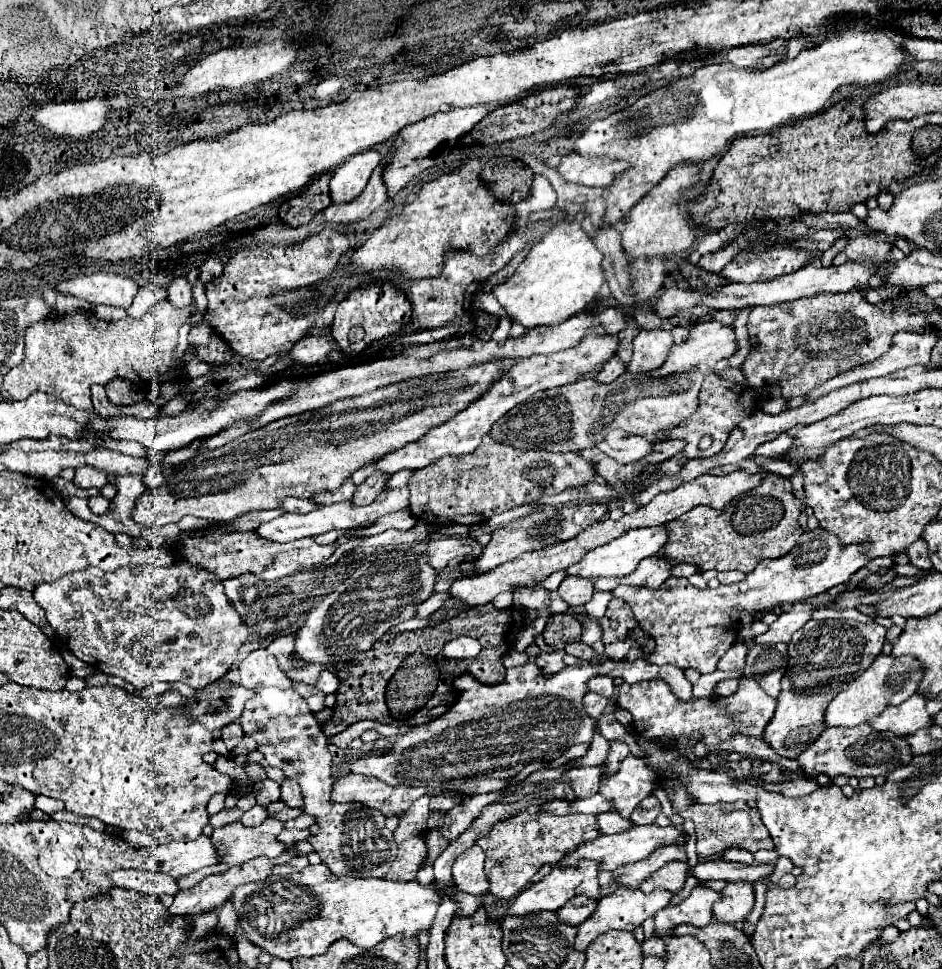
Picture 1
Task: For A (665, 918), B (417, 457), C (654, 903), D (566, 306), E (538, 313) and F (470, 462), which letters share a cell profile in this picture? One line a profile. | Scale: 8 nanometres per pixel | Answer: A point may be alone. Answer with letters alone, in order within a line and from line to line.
A
B
C
D E
F

